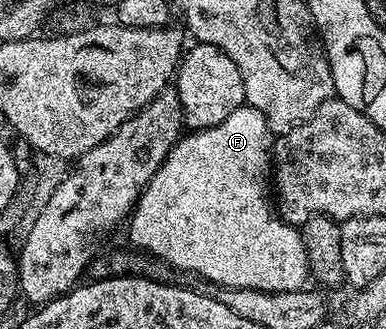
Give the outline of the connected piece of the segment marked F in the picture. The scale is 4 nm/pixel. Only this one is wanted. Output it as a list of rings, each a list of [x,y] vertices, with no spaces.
[[[239,106],[222,124],[185,133],[173,146],[127,219],[131,245],[137,251],[160,259],[173,271],[197,274],[213,282],[216,288],[252,288],[271,294],[305,289],[307,282],[304,281],[310,278],[308,250],[302,244],[299,229],[284,221],[274,205],[270,193],[273,174],[274,135],[266,124],[266,116],[253,106]]]

